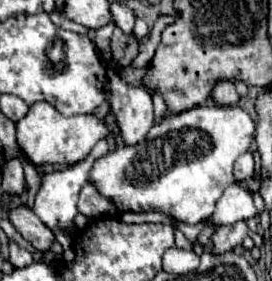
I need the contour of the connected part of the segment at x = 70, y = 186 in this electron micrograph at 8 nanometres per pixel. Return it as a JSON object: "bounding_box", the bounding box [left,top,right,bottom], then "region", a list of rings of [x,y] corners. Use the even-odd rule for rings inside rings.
{"bounding_box":[33,140,109,232],"region":[[[99,140],[97,146],[91,150],[91,154],[83,162],[79,162],[79,164],[75,164],[71,168],[63,168],[63,170],[55,170],[55,172],[43,174],[41,186],[39,186],[37,194],[35,194],[33,212],[41,218],[41,222],[49,230],[61,232],[63,228],[67,228],[67,226],[73,224],[73,218],[77,216],[77,196],[79,196],[79,190],[83,188],[83,184],[87,182],[87,172],[91,170],[91,164],[97,158],[101,158],[103,154],[107,154],[107,152],[109,152],[109,142],[107,140]]]}

